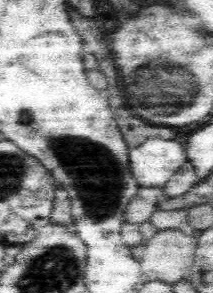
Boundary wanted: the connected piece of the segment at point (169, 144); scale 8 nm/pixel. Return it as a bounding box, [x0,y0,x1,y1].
[129,138,187,188]

